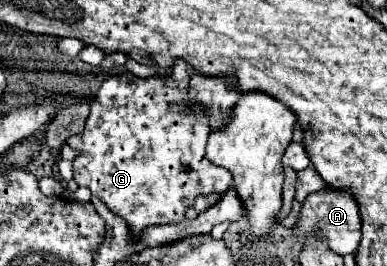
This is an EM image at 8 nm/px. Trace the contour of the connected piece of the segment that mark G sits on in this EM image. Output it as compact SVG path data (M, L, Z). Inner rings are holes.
M175 60L167 74L155 74L149 78L137 78L131 72L113 74L99 88L83 134L75 134L67 140L71 148L79 150L79 156L73 160L75 182L89 188L91 194L105 202L113 214L125 218L131 238L137 242L147 226L181 222L185 218L185 210L193 206L199 194L223 194L231 186L231 172L213 164L205 156L209 130L207 110L189 100L185 60Z

